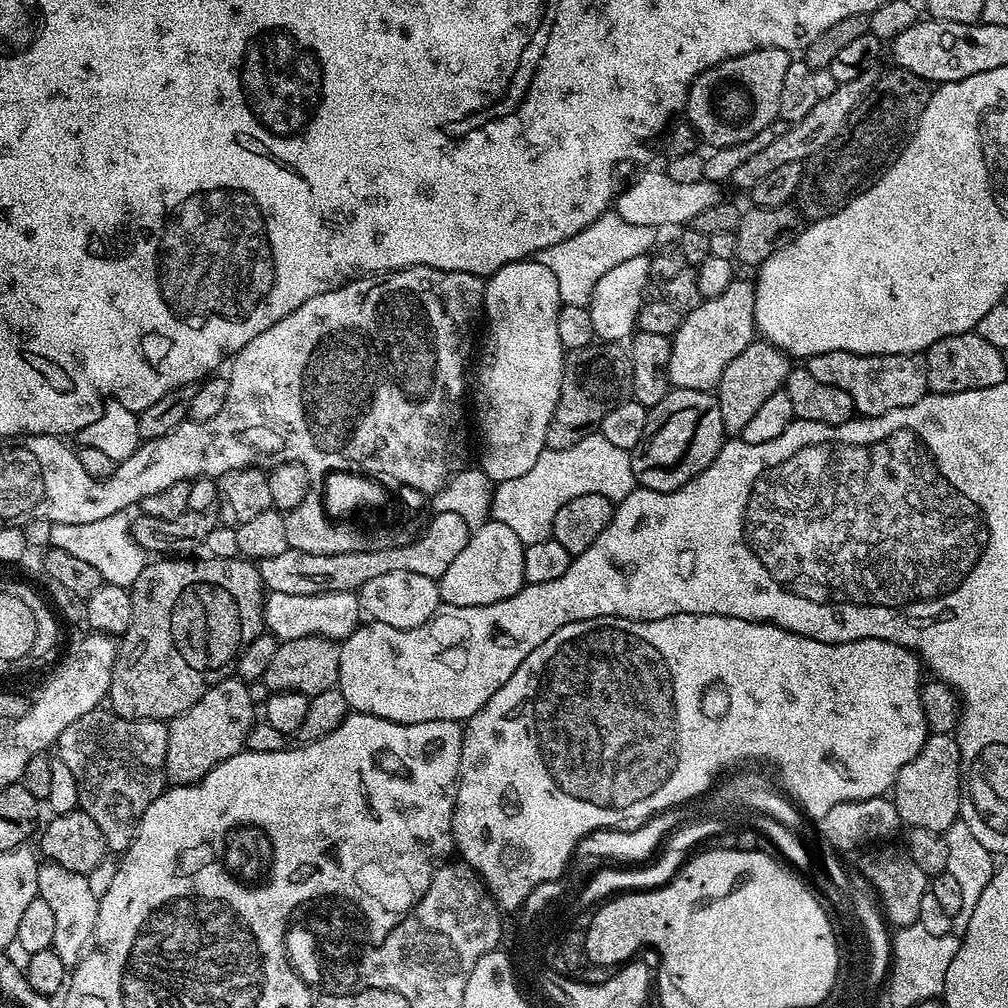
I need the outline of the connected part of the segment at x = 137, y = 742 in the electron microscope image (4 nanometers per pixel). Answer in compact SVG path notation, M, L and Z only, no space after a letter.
M103 707L82 714L75 722L70 722L66 730L55 742L58 757L66 764L74 776L77 786L79 811L90 814L98 830L102 830L105 849L112 854L123 854L136 836L142 814L166 790L164 767L166 766L168 725L162 720L127 720L114 711Z

